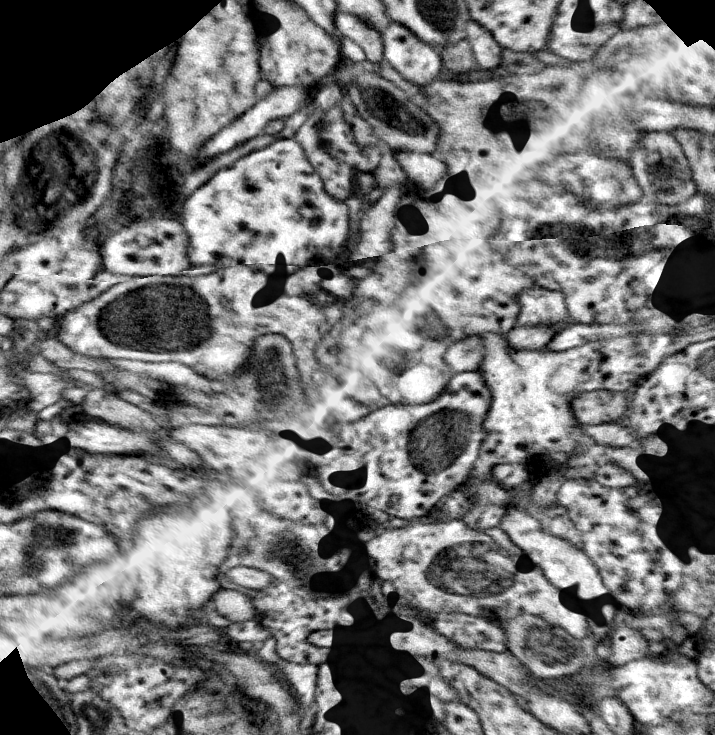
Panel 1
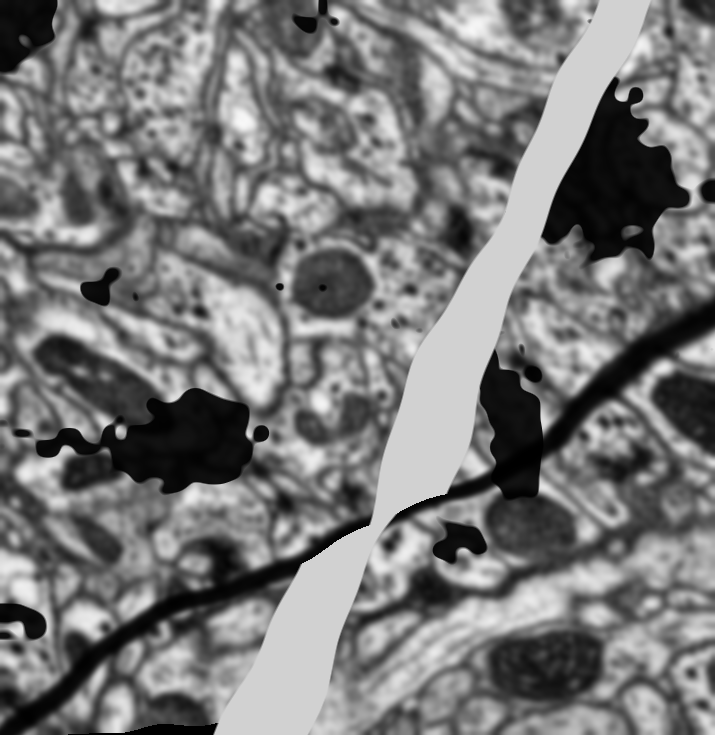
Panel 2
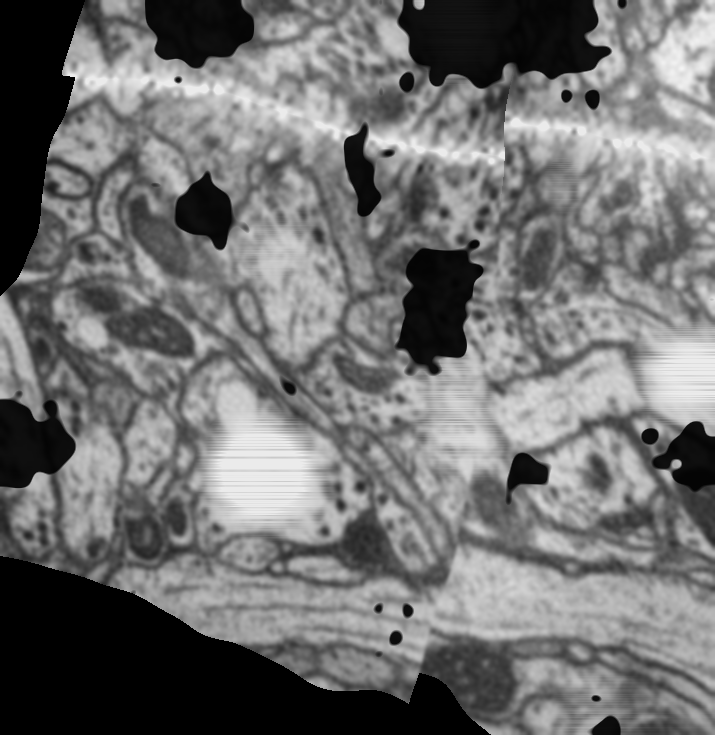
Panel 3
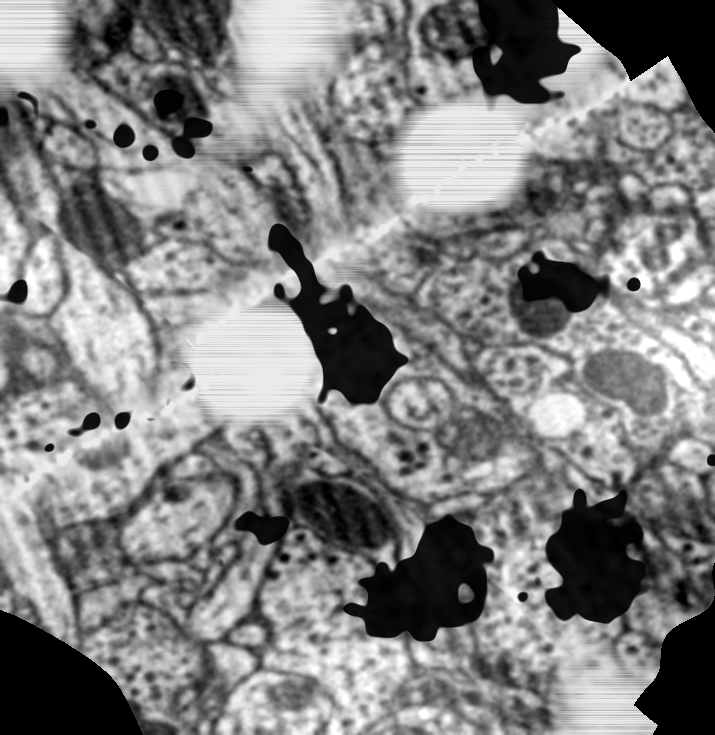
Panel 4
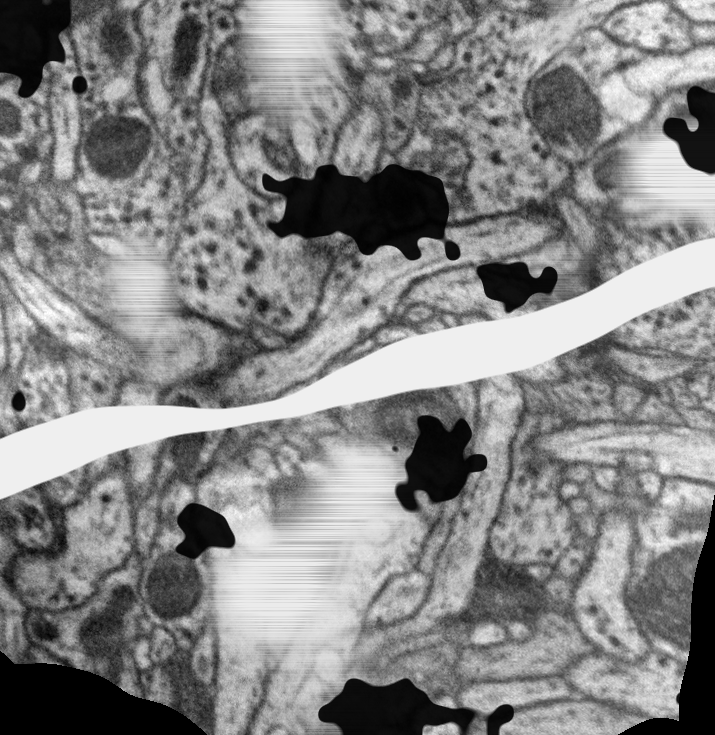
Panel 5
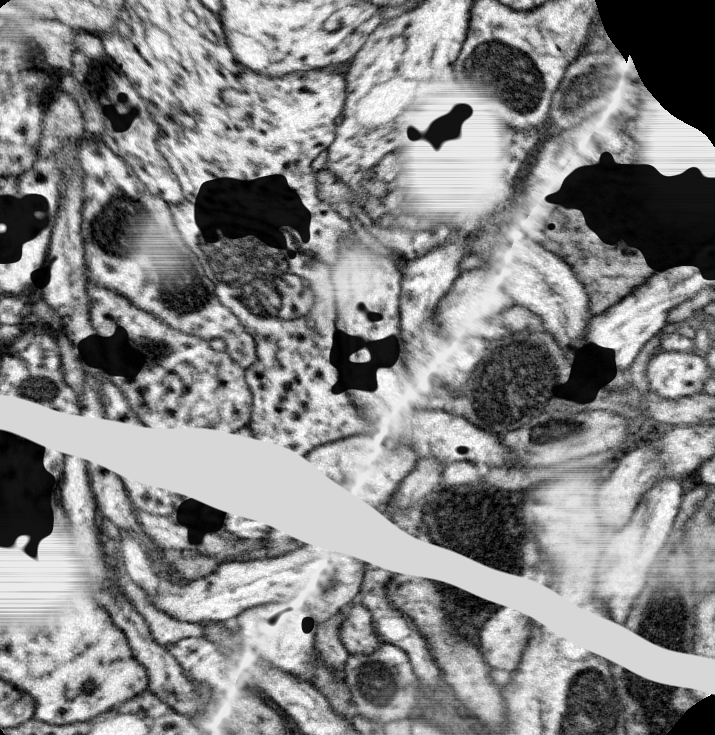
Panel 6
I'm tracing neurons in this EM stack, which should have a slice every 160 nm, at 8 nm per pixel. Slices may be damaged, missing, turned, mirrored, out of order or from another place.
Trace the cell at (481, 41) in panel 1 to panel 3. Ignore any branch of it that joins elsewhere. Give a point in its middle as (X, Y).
(64, 377)

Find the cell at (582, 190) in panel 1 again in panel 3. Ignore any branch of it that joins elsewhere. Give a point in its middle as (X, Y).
(119, 180)

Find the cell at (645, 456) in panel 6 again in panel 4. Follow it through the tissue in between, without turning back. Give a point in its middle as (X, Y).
(41, 287)

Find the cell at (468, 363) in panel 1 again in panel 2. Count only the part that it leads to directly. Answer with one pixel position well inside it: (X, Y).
(302, 361)

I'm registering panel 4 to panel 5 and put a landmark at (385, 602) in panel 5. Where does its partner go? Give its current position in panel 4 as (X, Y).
(45, 285)

